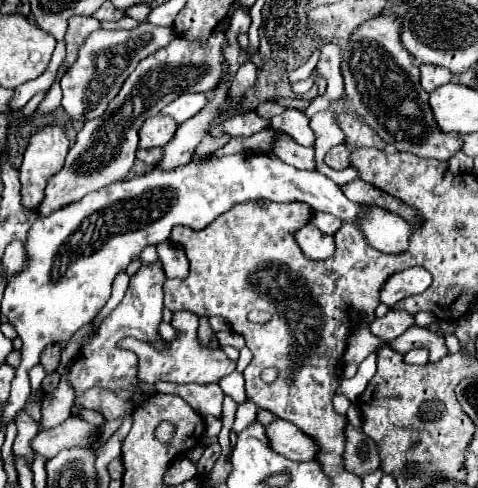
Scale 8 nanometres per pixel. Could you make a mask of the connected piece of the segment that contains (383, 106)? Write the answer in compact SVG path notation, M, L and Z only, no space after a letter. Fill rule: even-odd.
M394 16L372 18L352 32L350 42L352 50L344 50L344 62L342 62L348 108L354 110L386 144L396 146L396 150L400 152L412 152L420 158L436 158L436 160L450 160L456 152L460 152L462 138L456 136L456 132L440 132L440 128L436 128L432 108L428 108L428 92L424 92L420 86L420 70L412 62L412 54L400 42L398 20Z

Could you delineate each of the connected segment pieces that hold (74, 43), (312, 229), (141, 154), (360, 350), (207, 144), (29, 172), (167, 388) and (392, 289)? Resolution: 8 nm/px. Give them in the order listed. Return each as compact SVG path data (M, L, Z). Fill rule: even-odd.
M74 16L68 22L68 32L66 32L66 66L70 68L76 62L80 44L84 44L84 40L100 30L100 22L94 16Z
M306 224L296 232L296 240L302 248L302 252L312 260L326 260L336 252L334 236L324 234L314 224Z
M140 148L140 150L136 152L136 158L142 160L142 162L146 162L148 166L154 166L154 164L158 164L160 158L162 158L162 148Z
M356 328L352 332L352 338L348 340L348 348L346 354L342 358L342 378L354 378L356 370L360 366L360 362L368 356L368 352L380 348L380 340L376 336L372 336L372 332L368 328Z
M207 133L200 144L196 147L191 161L206 158L206 156L212 154L216 148L222 148L228 140L230 140L230 136L228 136L228 134L222 134L222 136L218 136L218 138L210 138L210 134Z
M44 126L30 138L20 166L20 194L26 210L38 212L46 182L64 166L68 148L60 126Z
M158 382L158 384L140 384L140 392L134 396L134 402L140 402L144 392L156 390L162 394L174 394L184 398L200 416L222 416L222 398L224 392L218 384L168 384L168 382Z
M420 266L402 270L402 272L392 274L388 278L388 282L382 286L380 300L388 306L396 306L400 300L404 300L408 296L426 292L430 288L430 284L432 284L432 276Z

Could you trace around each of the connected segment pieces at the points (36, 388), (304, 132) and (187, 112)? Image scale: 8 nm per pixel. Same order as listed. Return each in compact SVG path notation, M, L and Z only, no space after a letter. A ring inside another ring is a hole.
M36 364L36 368L32 368L32 372L28 372L28 376L30 376L30 386L32 386L32 392L34 394L40 394L40 384L42 384L42 380L44 380L44 376L46 376L46 370L44 370L44 366L42 364Z
M286 108L286 112L282 112L280 116L272 118L272 126L280 128L284 132L290 132L292 138L300 144L300 146L308 146L312 148L316 142L316 134L310 128L310 120L306 118L304 112L300 112L298 108Z
M182 94L178 96L176 100L172 100L164 110L162 114L168 114L172 116L178 124L182 124L184 120L196 116L196 112L200 112L200 108L204 108L206 104L206 94Z

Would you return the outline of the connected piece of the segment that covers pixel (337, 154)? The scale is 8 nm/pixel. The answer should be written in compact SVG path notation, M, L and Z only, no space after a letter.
M340 144L340 146L334 146L328 154L326 154L326 158L324 158L324 162L330 166L330 168L334 168L334 170L344 170L346 166L348 166L348 148L344 146L344 144Z

